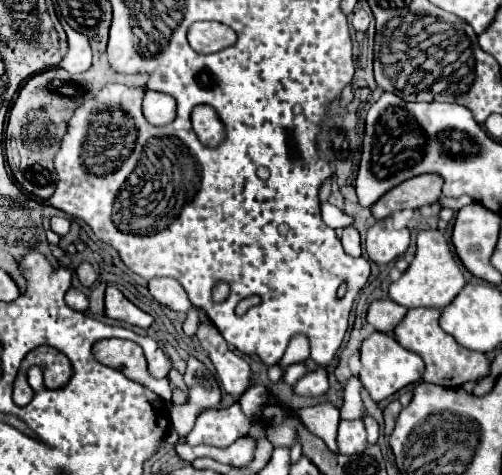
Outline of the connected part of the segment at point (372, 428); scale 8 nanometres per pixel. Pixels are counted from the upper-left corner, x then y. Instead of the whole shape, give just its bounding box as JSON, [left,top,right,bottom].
[363,415,379,443]

